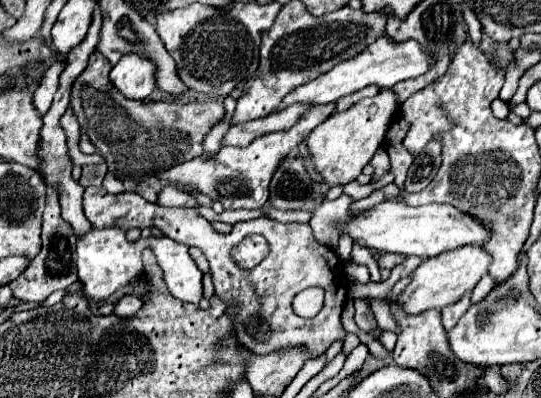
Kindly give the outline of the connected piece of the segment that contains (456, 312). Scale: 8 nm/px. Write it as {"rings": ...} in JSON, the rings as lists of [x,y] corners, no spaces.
{"rings":[[[467,294],[467,296],[463,296],[459,302],[455,302],[453,306],[445,306],[443,310],[441,310],[441,320],[443,320],[443,328],[445,330],[451,330],[455,324],[457,324],[457,320],[467,312],[467,308],[471,306],[469,304],[469,298],[471,298],[471,294]]]}

